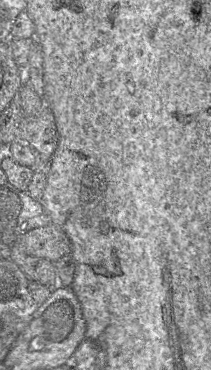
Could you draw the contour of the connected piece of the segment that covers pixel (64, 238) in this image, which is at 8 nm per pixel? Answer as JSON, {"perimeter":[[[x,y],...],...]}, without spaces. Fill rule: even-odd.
{"perimeter":[[[53,223],[28,231],[18,237],[16,242],[22,244],[28,255],[45,258],[53,263],[72,251],[70,240],[64,230]]]}

